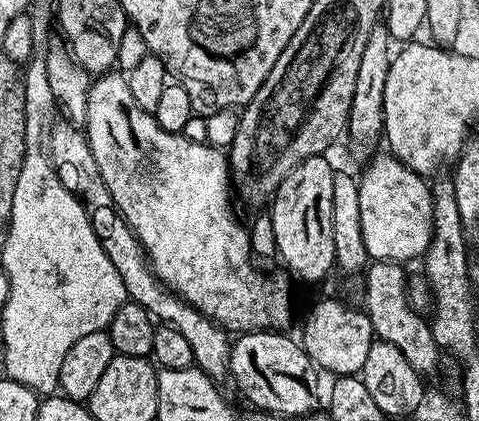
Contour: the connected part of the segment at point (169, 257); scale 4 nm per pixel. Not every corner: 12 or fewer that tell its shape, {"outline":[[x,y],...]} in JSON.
{"outline":[[105,73],[86,134],[148,264],[229,333],[286,328],[221,148]]}

